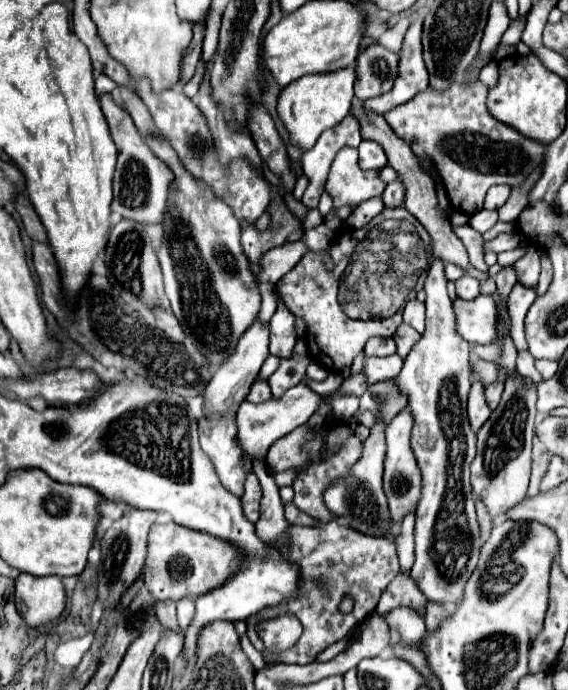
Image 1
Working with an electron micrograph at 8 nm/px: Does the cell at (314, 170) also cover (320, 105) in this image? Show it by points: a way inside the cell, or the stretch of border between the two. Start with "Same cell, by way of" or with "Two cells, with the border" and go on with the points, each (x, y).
Two cells, with the border (304, 152), (314, 147), (324, 131), (335, 127), (350, 114)

